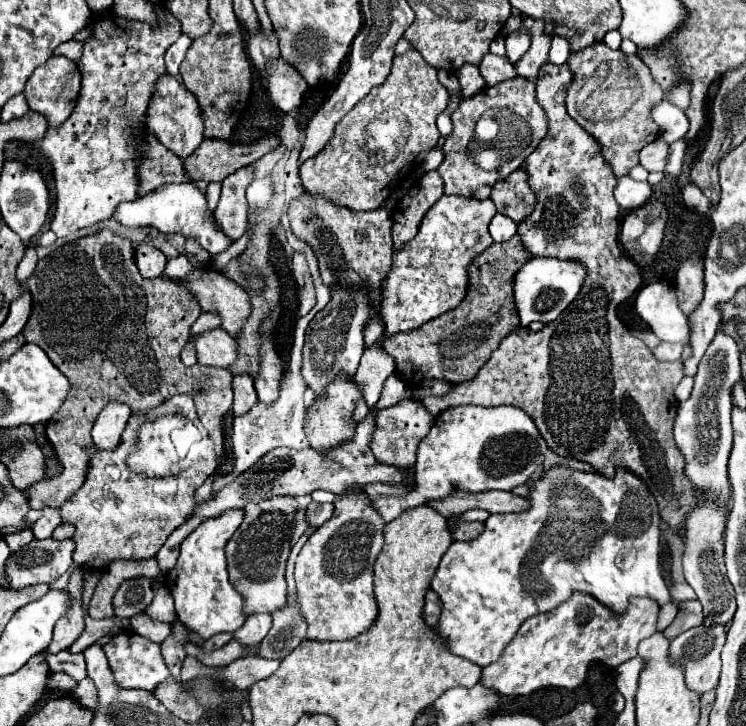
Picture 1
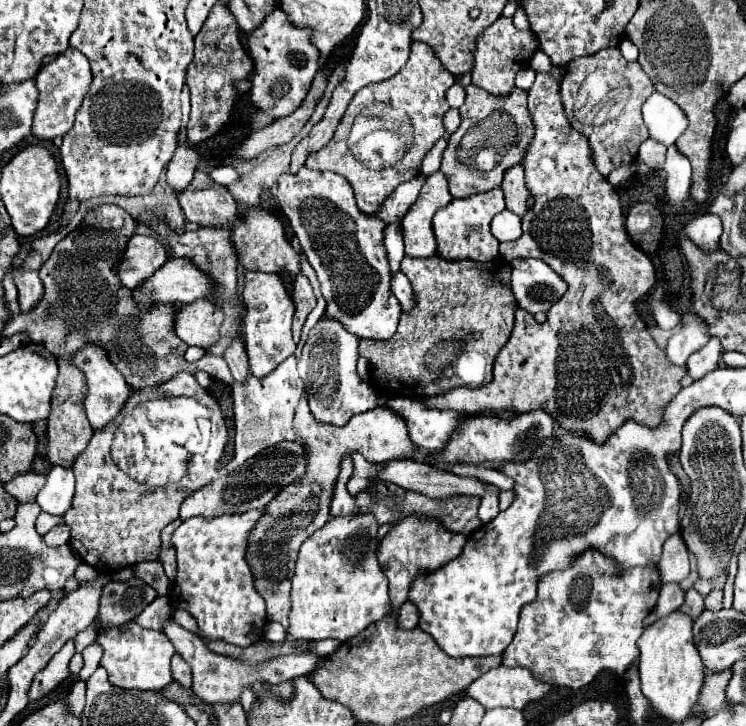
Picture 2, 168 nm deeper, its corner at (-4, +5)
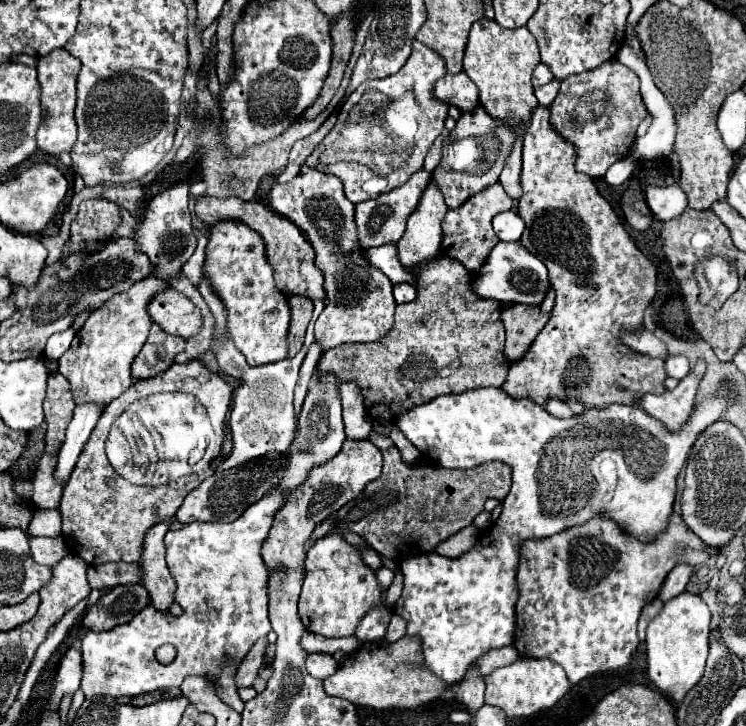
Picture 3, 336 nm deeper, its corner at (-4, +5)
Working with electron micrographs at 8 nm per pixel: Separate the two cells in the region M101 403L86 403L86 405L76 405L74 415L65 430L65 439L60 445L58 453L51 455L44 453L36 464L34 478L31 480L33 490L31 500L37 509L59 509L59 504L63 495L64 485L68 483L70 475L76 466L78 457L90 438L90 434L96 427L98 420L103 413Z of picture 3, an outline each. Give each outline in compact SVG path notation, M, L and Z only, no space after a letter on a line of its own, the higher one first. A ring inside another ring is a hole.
M86 403L76 405L74 415L65 430L65 439L60 445L57 455L57 467L55 478L65 485L76 466L78 457L90 438L90 434L96 427L103 413L101 403Z
M44 453L36 464L31 500L37 509L59 509L64 485L55 478L57 455Z

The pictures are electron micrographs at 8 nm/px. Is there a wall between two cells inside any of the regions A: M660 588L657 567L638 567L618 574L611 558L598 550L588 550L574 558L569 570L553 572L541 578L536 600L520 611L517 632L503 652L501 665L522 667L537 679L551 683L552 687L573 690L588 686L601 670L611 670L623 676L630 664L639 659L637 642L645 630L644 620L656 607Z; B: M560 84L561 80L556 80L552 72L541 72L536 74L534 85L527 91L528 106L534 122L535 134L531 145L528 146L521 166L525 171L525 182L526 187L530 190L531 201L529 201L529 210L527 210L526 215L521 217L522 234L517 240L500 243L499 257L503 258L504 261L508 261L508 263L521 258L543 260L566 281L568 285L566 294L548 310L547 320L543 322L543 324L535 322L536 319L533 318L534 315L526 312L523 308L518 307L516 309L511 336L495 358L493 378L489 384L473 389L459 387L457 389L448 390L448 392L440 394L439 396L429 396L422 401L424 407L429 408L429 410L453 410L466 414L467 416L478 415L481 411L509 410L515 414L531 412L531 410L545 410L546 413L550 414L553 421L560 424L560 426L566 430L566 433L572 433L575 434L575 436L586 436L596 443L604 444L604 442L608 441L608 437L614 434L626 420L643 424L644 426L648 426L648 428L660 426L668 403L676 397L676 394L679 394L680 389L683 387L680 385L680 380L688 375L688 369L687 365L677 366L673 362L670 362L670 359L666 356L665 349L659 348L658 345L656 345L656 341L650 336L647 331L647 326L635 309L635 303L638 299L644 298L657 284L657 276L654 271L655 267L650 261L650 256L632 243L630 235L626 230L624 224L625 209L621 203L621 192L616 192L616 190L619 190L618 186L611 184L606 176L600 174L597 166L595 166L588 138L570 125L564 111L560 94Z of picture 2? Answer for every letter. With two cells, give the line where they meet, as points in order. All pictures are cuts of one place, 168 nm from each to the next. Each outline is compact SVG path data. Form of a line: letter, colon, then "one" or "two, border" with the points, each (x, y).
A: one
B: one

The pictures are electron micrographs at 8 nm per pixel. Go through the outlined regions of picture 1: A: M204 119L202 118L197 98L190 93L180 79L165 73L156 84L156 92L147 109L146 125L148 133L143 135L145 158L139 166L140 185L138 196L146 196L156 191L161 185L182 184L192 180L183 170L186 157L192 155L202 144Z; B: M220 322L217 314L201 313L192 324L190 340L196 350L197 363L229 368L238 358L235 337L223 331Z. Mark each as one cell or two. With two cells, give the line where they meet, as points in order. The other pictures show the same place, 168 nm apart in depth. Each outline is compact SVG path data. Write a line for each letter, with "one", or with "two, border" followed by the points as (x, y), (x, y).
A: two, border (148, 133), (152, 133), (183, 160)
B: two, border (219, 327), (204, 330), (199, 334), (191, 336)

